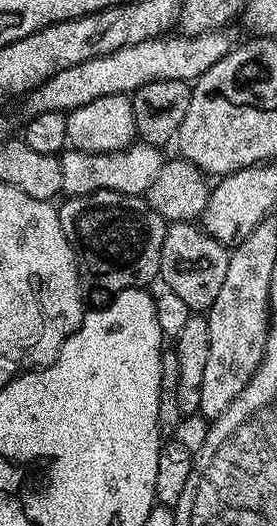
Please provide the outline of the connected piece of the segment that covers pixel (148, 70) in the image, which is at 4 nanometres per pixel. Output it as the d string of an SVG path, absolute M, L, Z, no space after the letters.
M225 28L206 34L173 32L168 36L143 40L139 44L127 44L127 48L119 48L119 52L95 56L91 60L83 60L83 64L63 68L63 72L39 84L24 99L24 117L31 119L43 112L68 112L83 108L83 104L91 104L91 100L99 100L99 96L132 95L133 91L143 88L143 84L151 84L151 80L183 80L192 83L203 76L203 72L207 72L215 60L227 56L227 52L233 49L235 39L229 32Z

